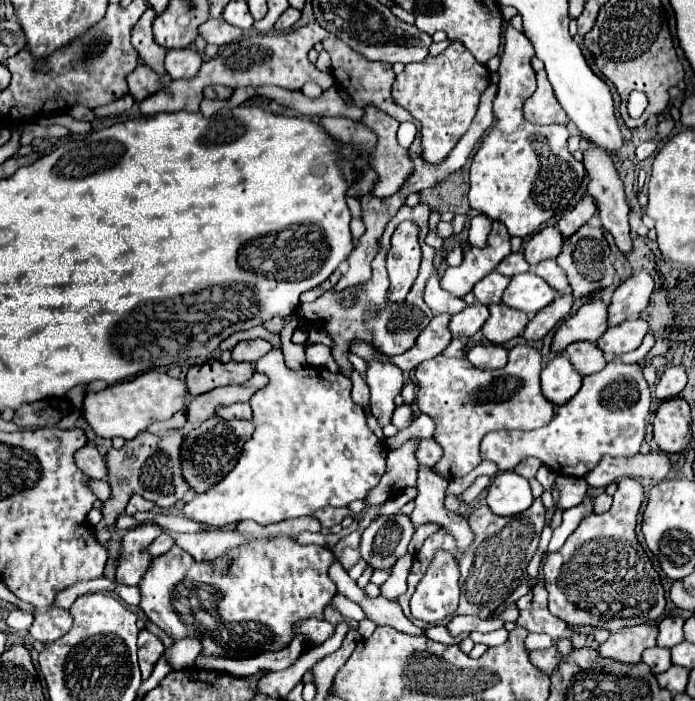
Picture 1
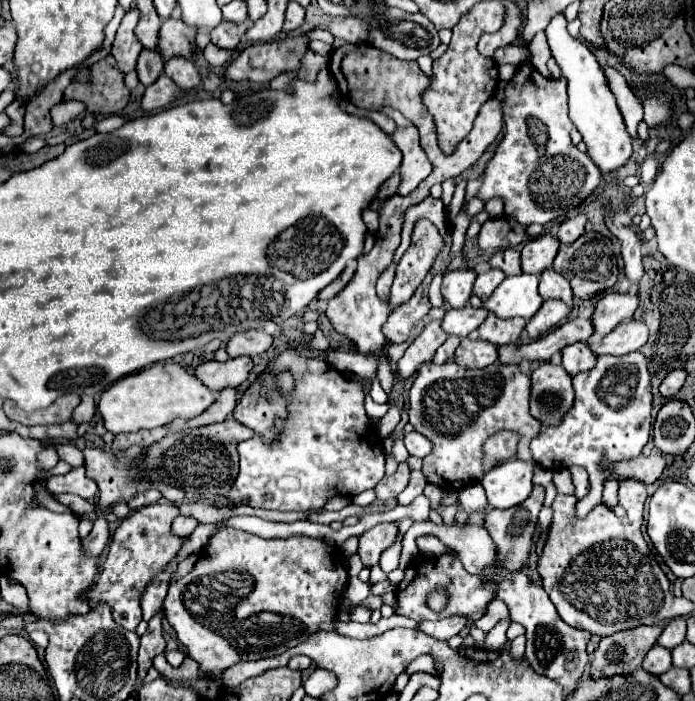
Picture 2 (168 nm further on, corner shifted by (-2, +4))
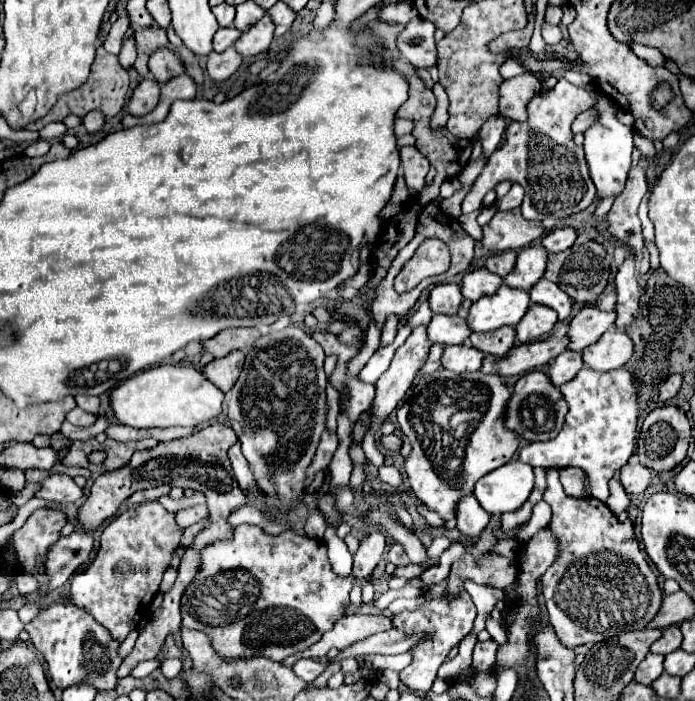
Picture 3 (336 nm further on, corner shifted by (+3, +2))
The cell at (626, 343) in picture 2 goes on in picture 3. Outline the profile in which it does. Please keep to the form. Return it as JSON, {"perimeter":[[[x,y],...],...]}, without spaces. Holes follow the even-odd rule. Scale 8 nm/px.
{"perimeter":[[[608,329],[594,345],[582,351],[584,363],[598,371],[622,367],[634,353],[634,343],[626,331]]]}

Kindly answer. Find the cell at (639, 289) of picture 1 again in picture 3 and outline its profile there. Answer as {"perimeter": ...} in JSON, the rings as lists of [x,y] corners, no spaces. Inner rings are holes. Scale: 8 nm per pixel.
{"perimeter":[[[594,305],[582,307],[578,315],[570,321],[568,349],[582,351],[588,345],[596,343],[614,325],[614,319],[616,319],[616,311],[602,311]]]}

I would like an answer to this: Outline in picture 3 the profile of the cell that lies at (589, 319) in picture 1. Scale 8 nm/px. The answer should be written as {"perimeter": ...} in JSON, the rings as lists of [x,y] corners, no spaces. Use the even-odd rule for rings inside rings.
{"perimeter":[[[548,337],[544,341],[524,343],[518,347],[512,347],[510,353],[502,357],[486,357],[482,365],[482,373],[498,373],[504,377],[510,375],[524,375],[532,369],[538,369],[546,363],[550,363],[556,355],[560,355],[568,347],[568,337]]]}

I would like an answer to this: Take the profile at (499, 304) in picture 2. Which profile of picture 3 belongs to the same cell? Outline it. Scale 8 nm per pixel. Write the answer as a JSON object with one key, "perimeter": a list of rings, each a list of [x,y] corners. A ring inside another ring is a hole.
{"perimeter":[[[506,283],[488,297],[472,303],[468,313],[468,325],[472,331],[494,331],[502,325],[516,327],[530,307],[530,295],[524,289],[508,287]]]}

